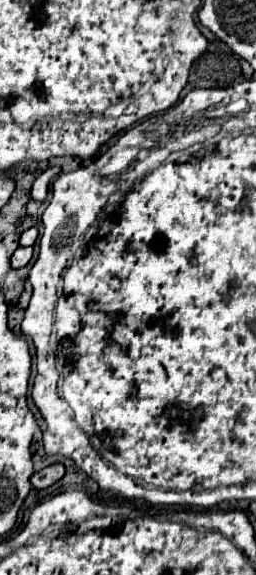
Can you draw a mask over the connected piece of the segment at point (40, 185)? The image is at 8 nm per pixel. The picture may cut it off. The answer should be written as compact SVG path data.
M50 166L48 170L44 170L44 172L34 180L34 184L32 184L32 192L30 192L32 198L44 202L46 196L48 196L48 186L50 186L50 182L52 182L58 174L60 174L60 166Z

